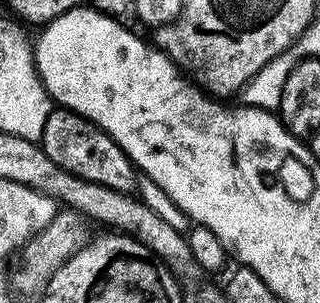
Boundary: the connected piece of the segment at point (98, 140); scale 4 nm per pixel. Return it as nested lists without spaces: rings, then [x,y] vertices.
[[[53,108],[46,119],[45,130],[38,142],[44,149],[51,162],[56,163],[63,171],[78,179],[89,180],[90,183],[101,184],[102,187],[112,188],[114,191],[135,194],[138,189],[138,170],[132,160],[94,123],[90,123],[82,115],[69,109]]]

